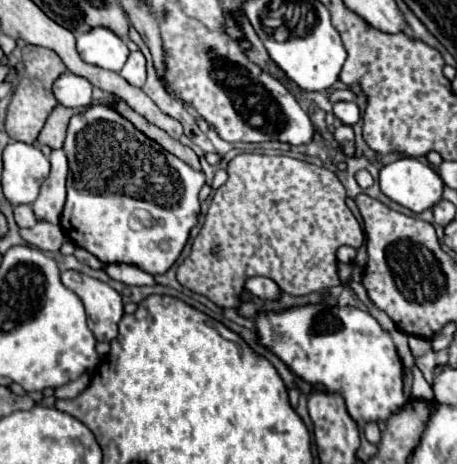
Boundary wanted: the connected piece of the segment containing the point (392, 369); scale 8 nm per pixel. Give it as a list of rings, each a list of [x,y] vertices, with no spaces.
[[[319,303],[279,313],[267,311],[255,319],[255,337],[259,345],[275,353],[299,379],[311,385],[323,383],[329,393],[343,393],[347,413],[359,427],[387,421],[409,401],[403,393],[403,363],[393,339],[369,311],[339,305],[323,307]]]

